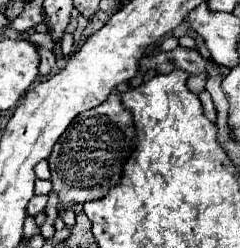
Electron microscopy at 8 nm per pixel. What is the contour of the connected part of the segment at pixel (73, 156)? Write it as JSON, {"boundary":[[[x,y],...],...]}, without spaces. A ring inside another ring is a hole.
{"boundary":[[[118,90],[110,94],[110,100],[106,100],[106,104],[100,104],[98,108],[92,108],[90,112],[78,116],[78,120],[66,128],[66,136],[54,144],[54,152],[48,160],[54,192],[60,200],[58,212],[62,212],[66,206],[100,200],[108,194],[110,188],[118,186],[122,180],[124,164],[136,150],[134,136],[136,126],[132,112],[122,106],[122,94]]]}

